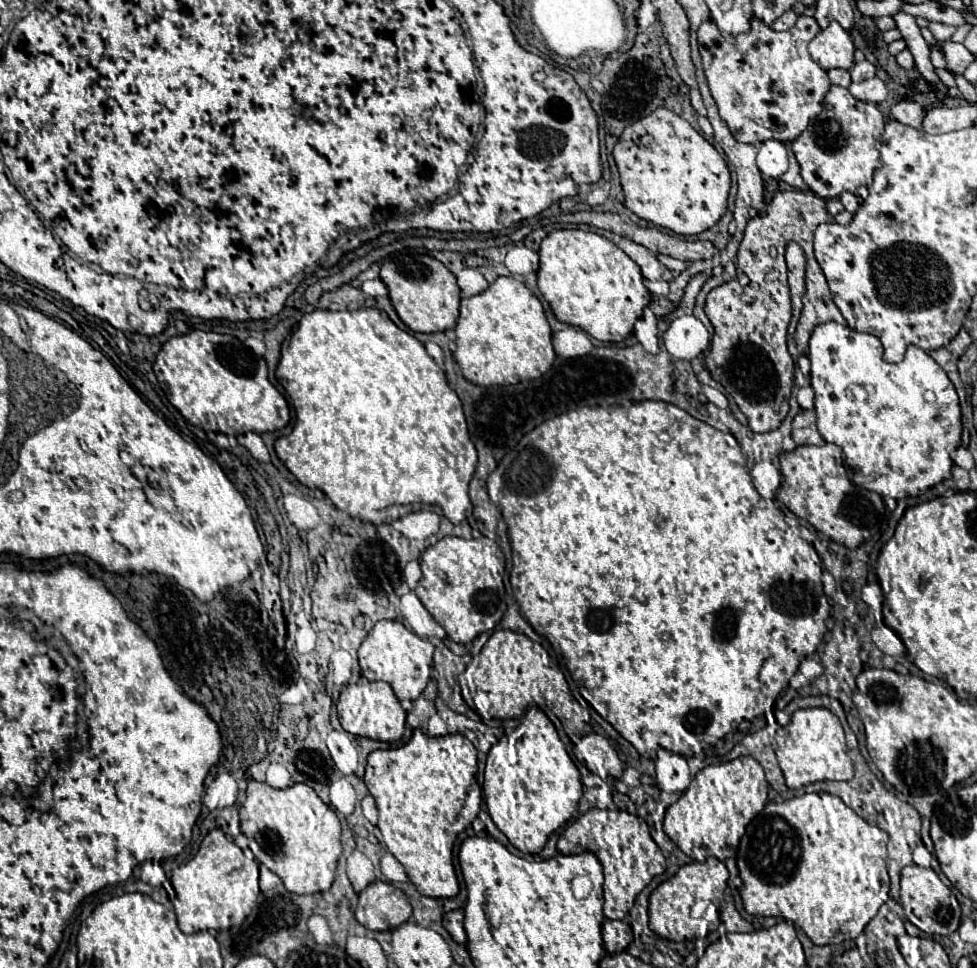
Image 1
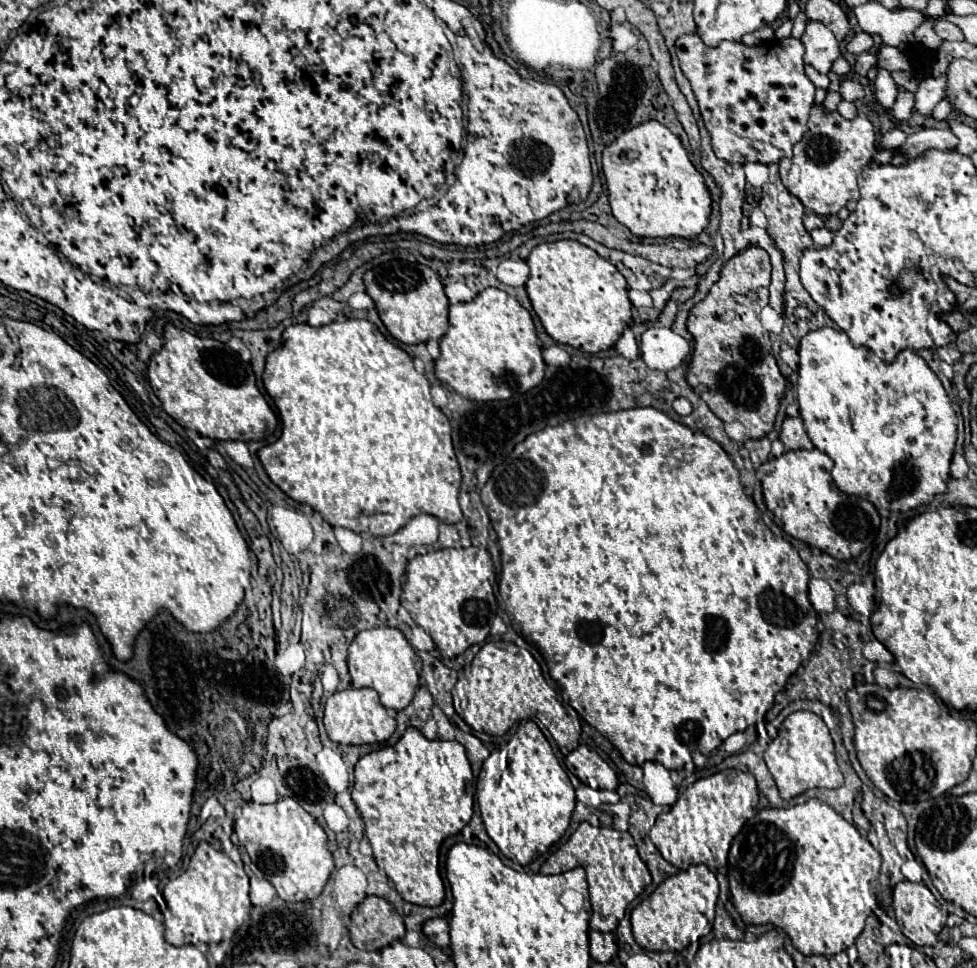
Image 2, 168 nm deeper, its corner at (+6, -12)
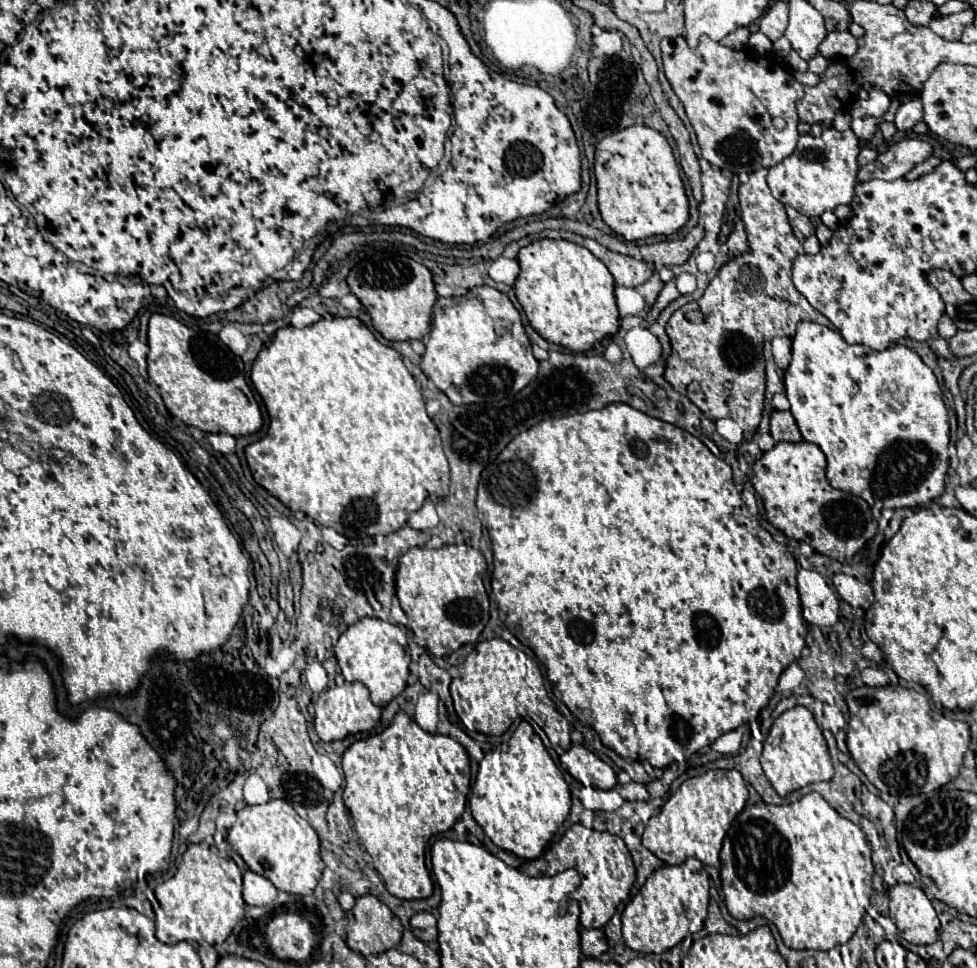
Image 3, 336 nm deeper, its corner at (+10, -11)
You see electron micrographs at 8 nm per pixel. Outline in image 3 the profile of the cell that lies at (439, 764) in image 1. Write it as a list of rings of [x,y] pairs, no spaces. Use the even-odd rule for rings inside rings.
[[[399,711],[381,733],[351,743],[343,753],[343,803],[351,813],[361,847],[373,857],[385,887],[399,899],[425,899],[433,893],[433,881],[425,867],[425,845],[433,833],[449,831],[461,817],[469,793],[469,755],[451,737],[423,731],[405,711]]]

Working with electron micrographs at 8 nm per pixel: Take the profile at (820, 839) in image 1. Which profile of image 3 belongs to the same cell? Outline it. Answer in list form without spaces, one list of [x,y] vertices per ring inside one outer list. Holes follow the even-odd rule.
[[[809,793],[809,795],[805,795],[799,801],[789,803],[789,805],[765,805],[765,803],[747,805],[731,823],[731,827],[723,839],[723,849],[721,849],[721,889],[725,895],[725,905],[727,905],[729,915],[735,919],[751,919],[755,915],[769,919],[777,927],[783,943],[791,949],[827,951],[827,949],[833,949],[837,945],[847,943],[853,937],[855,929],[861,925],[863,913],[869,907],[869,899],[873,893],[873,885],[871,885],[873,873],[875,871],[873,871],[873,863],[871,863],[871,845],[869,845],[865,833],[857,825],[853,825],[849,819],[841,817],[819,793]]]

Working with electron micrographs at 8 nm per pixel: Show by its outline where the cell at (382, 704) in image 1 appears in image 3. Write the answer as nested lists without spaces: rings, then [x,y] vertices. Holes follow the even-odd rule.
[[[359,681],[335,685],[323,691],[315,701],[315,729],[321,741],[337,741],[337,739],[345,739],[347,735],[371,731],[379,723],[379,717],[381,717],[381,709],[371,703],[367,687]]]

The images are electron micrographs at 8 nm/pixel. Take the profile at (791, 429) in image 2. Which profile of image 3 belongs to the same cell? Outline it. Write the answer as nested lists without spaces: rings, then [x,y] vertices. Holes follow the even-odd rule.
[[[773,411],[771,413],[771,437],[775,441],[791,441],[791,443],[803,441],[791,411]]]

